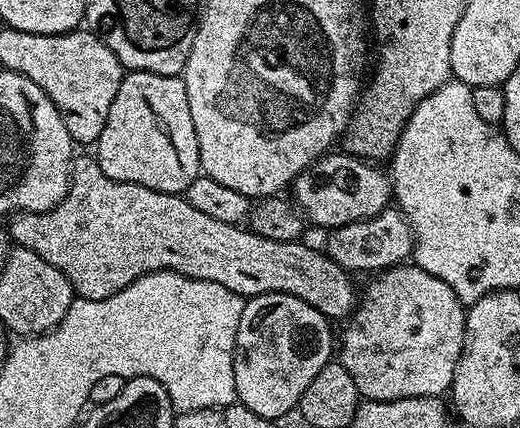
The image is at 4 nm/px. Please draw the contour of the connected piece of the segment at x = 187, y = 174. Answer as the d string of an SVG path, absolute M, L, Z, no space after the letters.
M131 70L123 77L120 92L108 108L104 132L96 143L96 161L104 176L140 184L165 194L182 194L200 176L198 141L188 108L186 82L181 76L160 76L147 70Z

